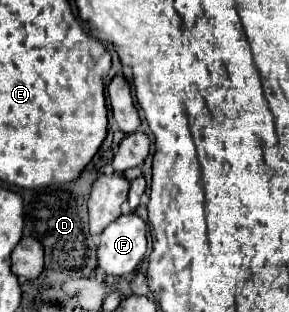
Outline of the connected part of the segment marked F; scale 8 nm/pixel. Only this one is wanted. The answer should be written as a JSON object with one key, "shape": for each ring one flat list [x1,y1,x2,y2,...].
{"shape":[[134,212,122,214,100,234,98,266,108,276,126,276,146,254,146,224]]}

